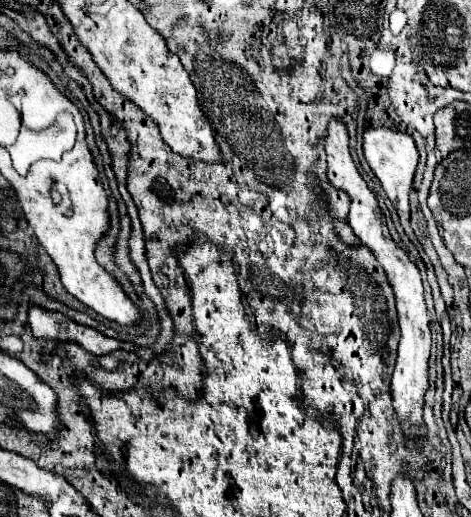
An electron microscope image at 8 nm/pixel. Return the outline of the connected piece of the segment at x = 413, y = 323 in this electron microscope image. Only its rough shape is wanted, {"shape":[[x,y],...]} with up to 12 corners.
{"shape":[[331,118],[327,180],[393,288],[401,340],[391,380],[405,436],[421,418],[431,346],[419,268],[401,250]]}

